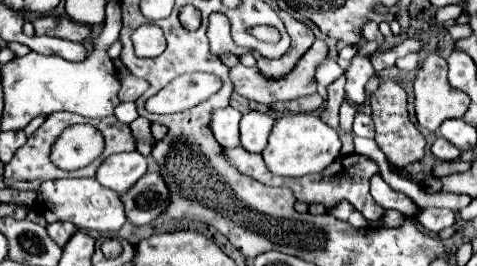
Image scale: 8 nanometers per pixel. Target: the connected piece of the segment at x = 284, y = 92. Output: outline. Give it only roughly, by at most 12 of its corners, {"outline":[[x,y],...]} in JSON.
{"outline":[[315,40],[281,80],[257,68],[229,70],[233,90],[259,104],[295,100],[317,92],[315,68],[327,44]]}

